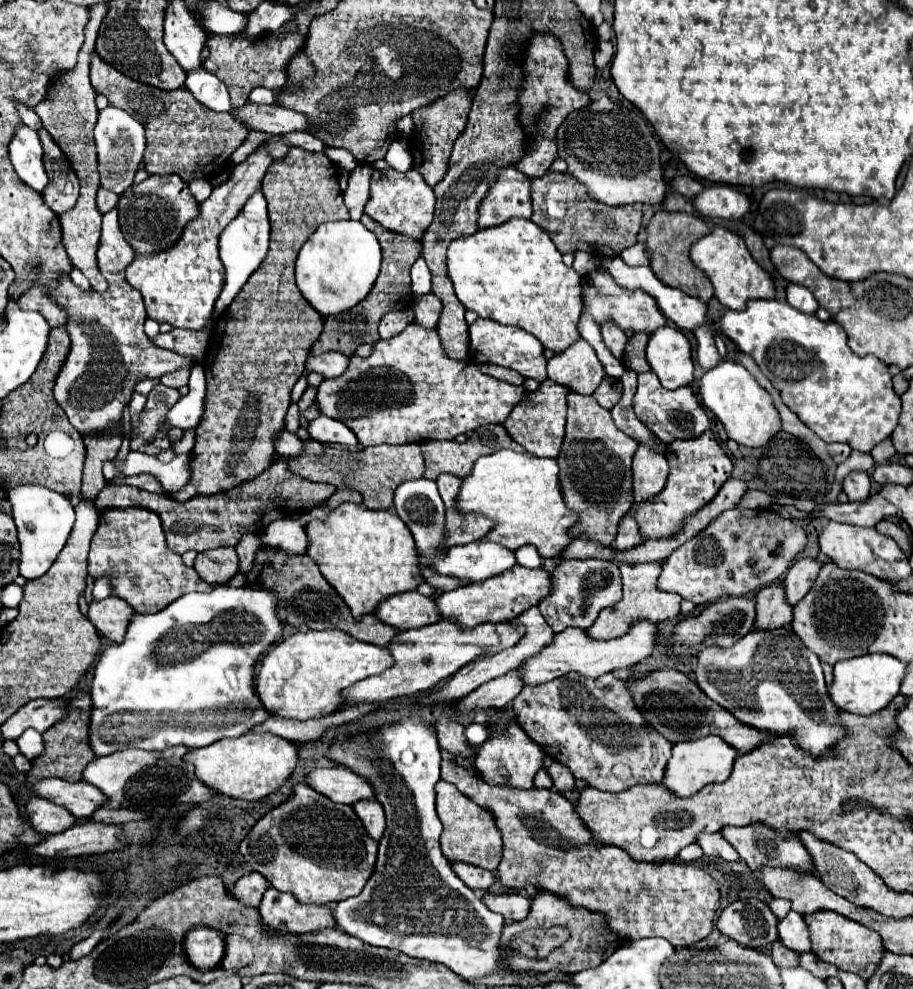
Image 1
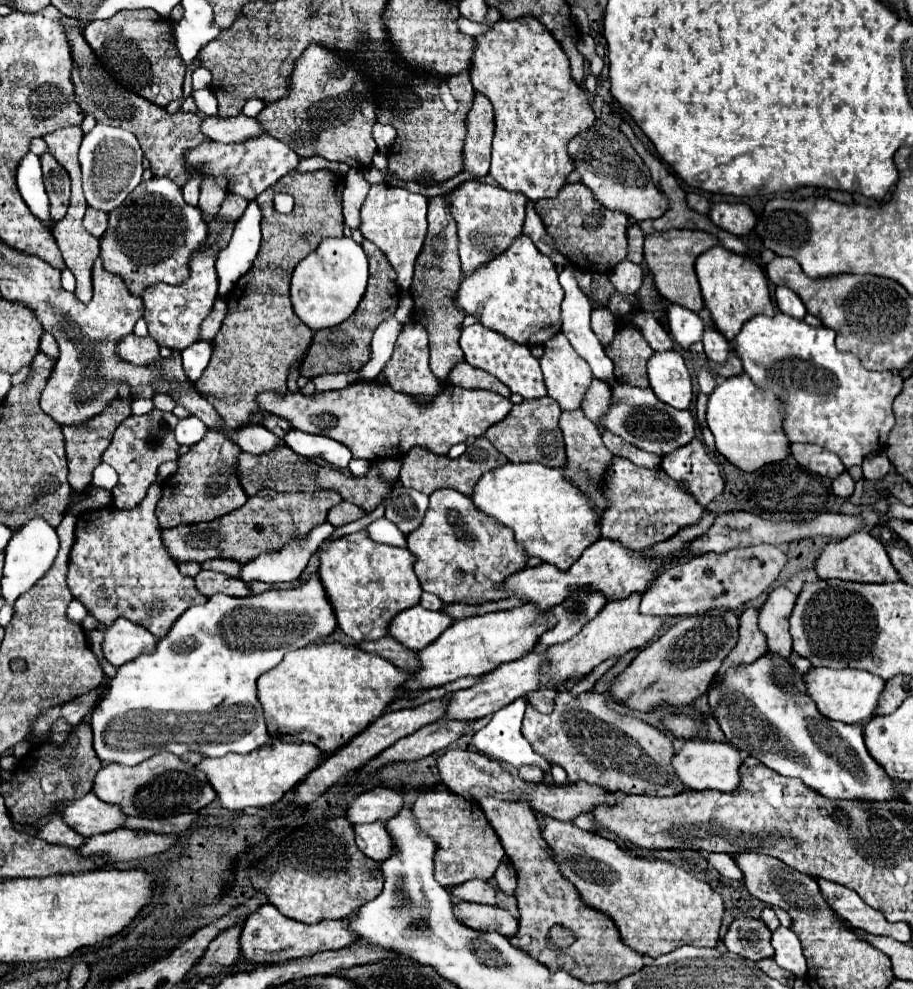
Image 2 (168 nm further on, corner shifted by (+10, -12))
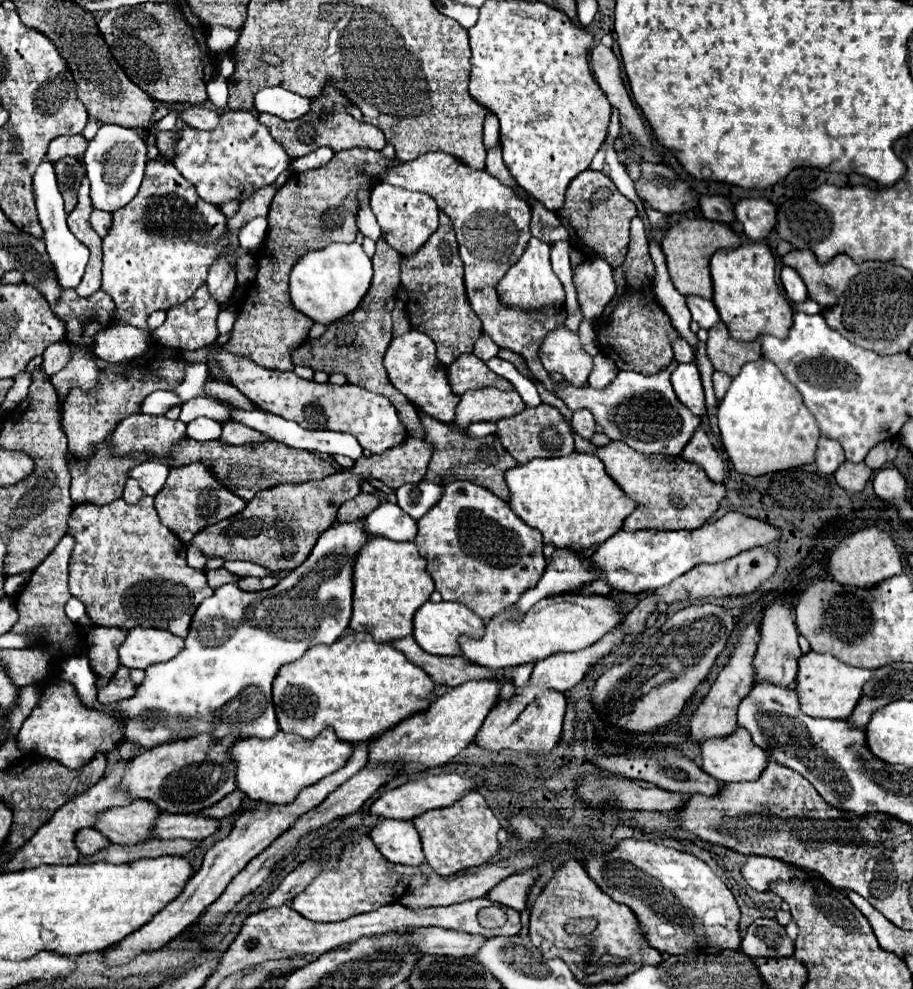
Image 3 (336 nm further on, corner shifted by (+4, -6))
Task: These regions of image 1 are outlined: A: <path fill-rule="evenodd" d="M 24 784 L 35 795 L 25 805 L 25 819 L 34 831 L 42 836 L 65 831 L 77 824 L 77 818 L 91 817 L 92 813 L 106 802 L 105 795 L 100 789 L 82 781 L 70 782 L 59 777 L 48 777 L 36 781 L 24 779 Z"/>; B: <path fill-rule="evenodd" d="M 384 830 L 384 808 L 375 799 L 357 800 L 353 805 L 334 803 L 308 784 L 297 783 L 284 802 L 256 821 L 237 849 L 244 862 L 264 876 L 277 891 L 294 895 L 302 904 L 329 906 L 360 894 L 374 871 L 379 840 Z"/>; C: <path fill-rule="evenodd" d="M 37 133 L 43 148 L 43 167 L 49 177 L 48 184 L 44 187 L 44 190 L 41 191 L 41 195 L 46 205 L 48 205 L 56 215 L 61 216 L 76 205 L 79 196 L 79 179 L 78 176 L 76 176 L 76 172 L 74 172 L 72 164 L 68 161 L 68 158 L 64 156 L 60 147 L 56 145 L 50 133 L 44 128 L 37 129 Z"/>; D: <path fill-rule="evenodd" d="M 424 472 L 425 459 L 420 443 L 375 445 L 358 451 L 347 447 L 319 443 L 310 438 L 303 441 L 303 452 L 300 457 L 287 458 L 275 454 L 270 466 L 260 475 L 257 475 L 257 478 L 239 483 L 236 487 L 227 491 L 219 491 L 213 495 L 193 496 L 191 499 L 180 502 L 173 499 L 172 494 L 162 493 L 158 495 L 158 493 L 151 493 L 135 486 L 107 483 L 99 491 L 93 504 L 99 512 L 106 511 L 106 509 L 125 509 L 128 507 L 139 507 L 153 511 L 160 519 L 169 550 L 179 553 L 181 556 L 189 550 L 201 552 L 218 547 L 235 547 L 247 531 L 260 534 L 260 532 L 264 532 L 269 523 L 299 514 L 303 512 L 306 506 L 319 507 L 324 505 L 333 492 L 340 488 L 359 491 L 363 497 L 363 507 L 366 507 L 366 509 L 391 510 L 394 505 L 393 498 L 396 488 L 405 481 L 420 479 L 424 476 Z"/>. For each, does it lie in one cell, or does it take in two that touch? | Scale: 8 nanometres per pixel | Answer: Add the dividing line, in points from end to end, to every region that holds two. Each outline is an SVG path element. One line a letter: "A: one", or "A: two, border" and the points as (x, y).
A: two, border (35, 796), (41, 796), (51, 802), (60, 804), (76, 818)
B: two, border (351, 805), (365, 830), (378, 842)
C: one
D: two, border (289, 458), (287, 466), (293, 472), (309, 480), (327, 482), (337, 488)

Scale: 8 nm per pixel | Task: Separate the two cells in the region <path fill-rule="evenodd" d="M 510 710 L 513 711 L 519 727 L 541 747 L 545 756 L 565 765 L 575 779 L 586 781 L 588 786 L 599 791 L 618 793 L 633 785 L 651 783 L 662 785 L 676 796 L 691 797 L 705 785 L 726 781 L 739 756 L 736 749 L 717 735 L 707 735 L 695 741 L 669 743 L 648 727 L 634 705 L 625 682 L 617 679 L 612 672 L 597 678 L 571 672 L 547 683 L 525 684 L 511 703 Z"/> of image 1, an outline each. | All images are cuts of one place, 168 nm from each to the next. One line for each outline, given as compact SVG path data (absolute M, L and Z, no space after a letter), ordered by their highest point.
M571 672L547 683L525 684L511 703L510 710L519 727L541 747L545 756L568 767L575 779L586 781L593 789L618 793L633 785L659 784L663 779L673 744L648 727L634 705L625 682L617 679L612 672L597 678Z
M707 735L695 741L675 743L659 785L676 796L691 797L701 791L705 785L726 781L730 777L737 756L739 753L736 752L736 749L730 747L726 741L717 735Z

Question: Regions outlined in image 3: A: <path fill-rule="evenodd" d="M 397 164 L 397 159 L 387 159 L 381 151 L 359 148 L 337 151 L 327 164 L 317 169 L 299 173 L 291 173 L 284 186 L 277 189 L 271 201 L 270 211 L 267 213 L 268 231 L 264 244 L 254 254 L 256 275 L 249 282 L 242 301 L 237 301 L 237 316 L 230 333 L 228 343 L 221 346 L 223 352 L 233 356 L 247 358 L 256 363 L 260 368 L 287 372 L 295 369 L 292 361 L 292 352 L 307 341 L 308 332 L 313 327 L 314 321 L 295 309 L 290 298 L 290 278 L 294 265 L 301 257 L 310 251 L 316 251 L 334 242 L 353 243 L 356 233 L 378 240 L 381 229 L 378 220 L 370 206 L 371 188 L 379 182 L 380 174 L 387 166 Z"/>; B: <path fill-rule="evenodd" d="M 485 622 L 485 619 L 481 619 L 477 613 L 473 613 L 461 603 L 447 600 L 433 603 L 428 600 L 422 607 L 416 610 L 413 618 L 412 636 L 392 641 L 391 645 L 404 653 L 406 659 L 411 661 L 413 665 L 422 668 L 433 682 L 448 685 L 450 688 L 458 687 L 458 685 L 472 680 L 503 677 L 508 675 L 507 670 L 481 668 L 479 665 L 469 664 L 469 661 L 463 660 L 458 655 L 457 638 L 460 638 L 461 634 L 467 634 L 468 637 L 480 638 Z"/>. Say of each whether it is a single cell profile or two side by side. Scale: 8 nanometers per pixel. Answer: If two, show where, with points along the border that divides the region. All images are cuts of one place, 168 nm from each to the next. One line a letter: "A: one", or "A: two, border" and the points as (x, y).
A: two, border (369, 189), (361, 187), (356, 192), (354, 220), (359, 231)
B: two, border (413, 635), (413, 639), (429, 653), (457, 655)

